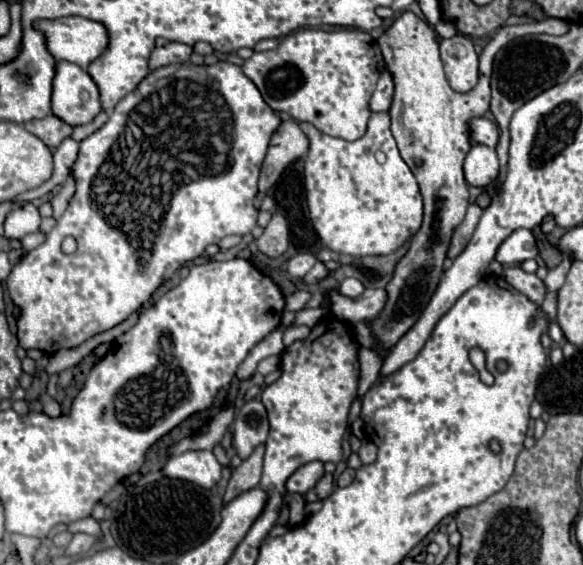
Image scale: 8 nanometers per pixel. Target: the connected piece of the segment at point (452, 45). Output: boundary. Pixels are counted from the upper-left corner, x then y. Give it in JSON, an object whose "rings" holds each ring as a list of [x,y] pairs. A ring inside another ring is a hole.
{"rings":[[[457,34],[449,40],[441,40],[441,60],[449,86],[455,92],[469,92],[477,84],[477,52],[467,36]]]}

